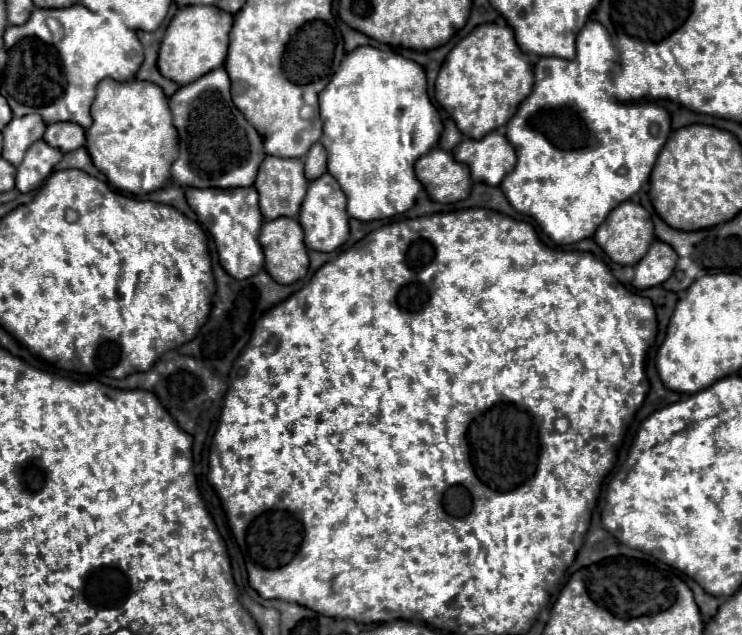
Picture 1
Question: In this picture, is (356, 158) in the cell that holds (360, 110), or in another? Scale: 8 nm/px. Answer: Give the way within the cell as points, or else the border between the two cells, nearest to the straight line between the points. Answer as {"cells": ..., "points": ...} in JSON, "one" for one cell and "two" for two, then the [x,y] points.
{"cells":"one","points":[[359,133]]}

